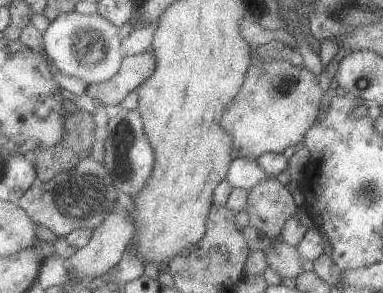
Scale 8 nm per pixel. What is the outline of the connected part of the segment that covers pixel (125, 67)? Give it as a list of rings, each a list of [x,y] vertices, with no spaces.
[[[149,50],[123,56],[117,73],[100,84],[88,84],[84,93],[99,105],[118,105],[130,91],[142,84],[155,69],[155,59]]]

